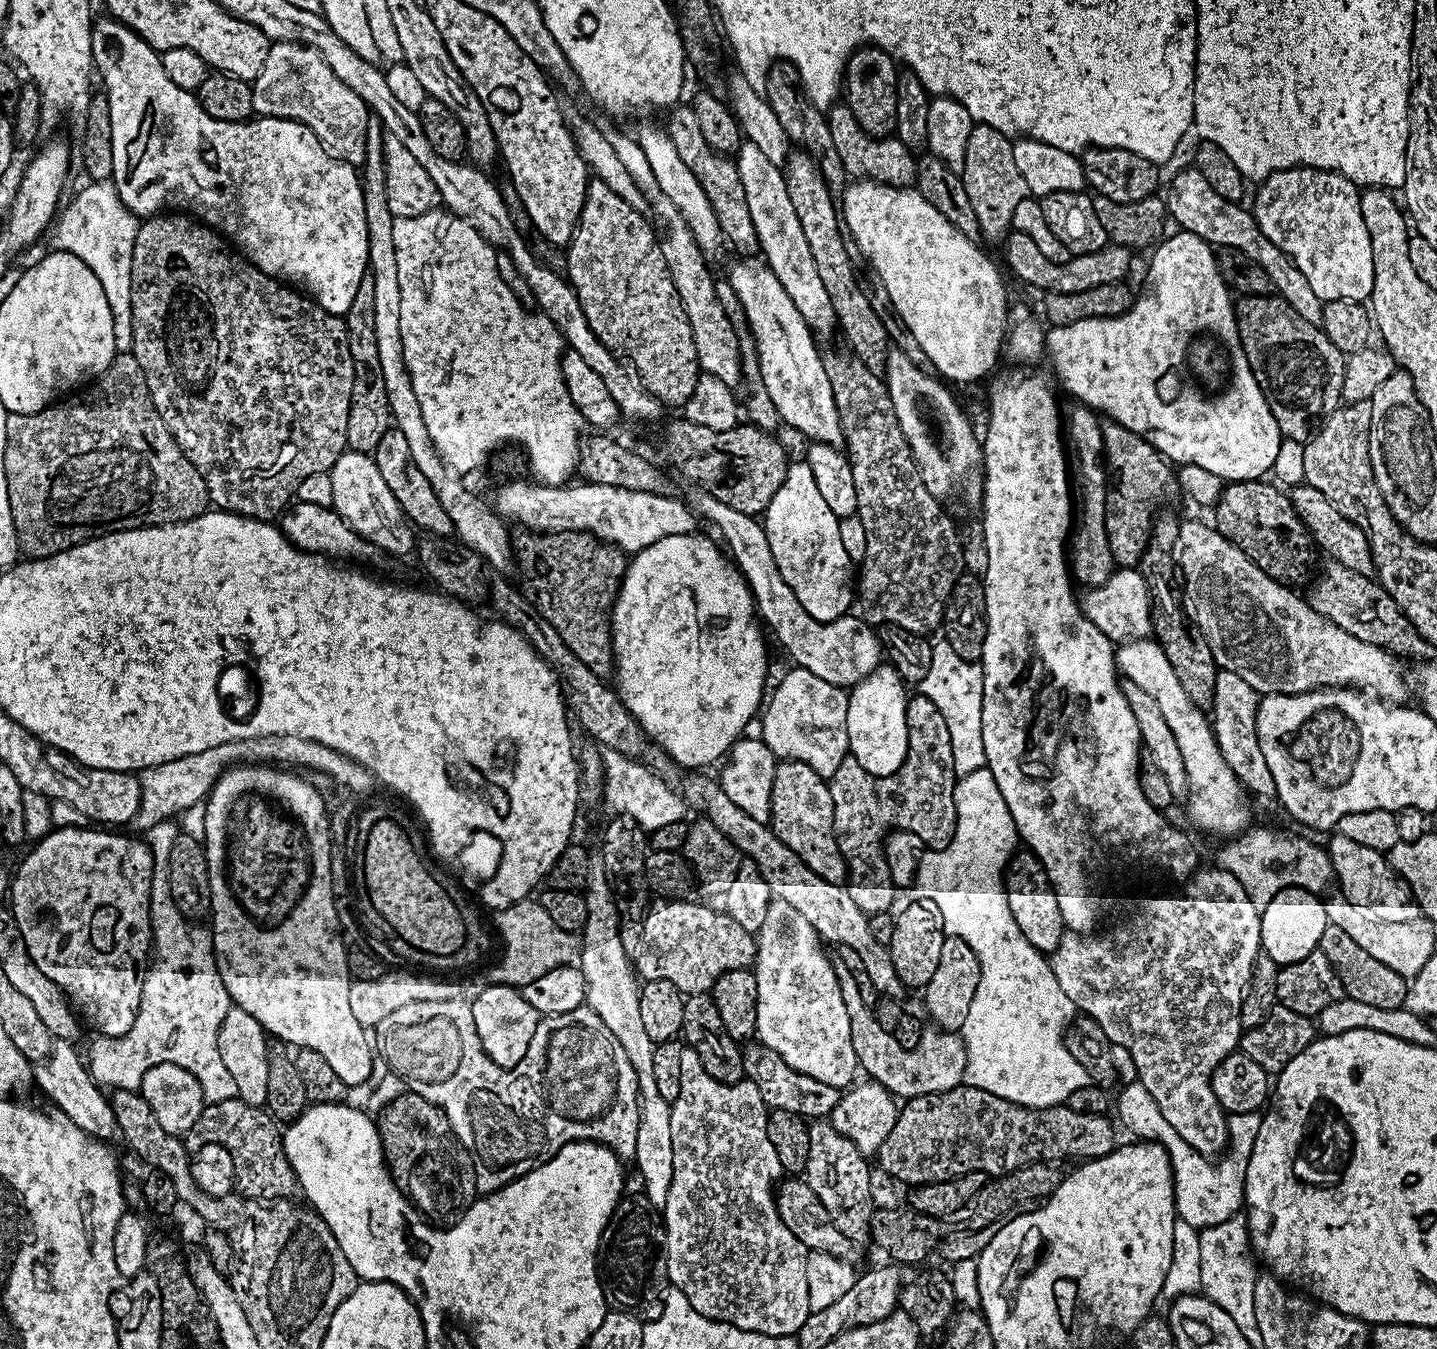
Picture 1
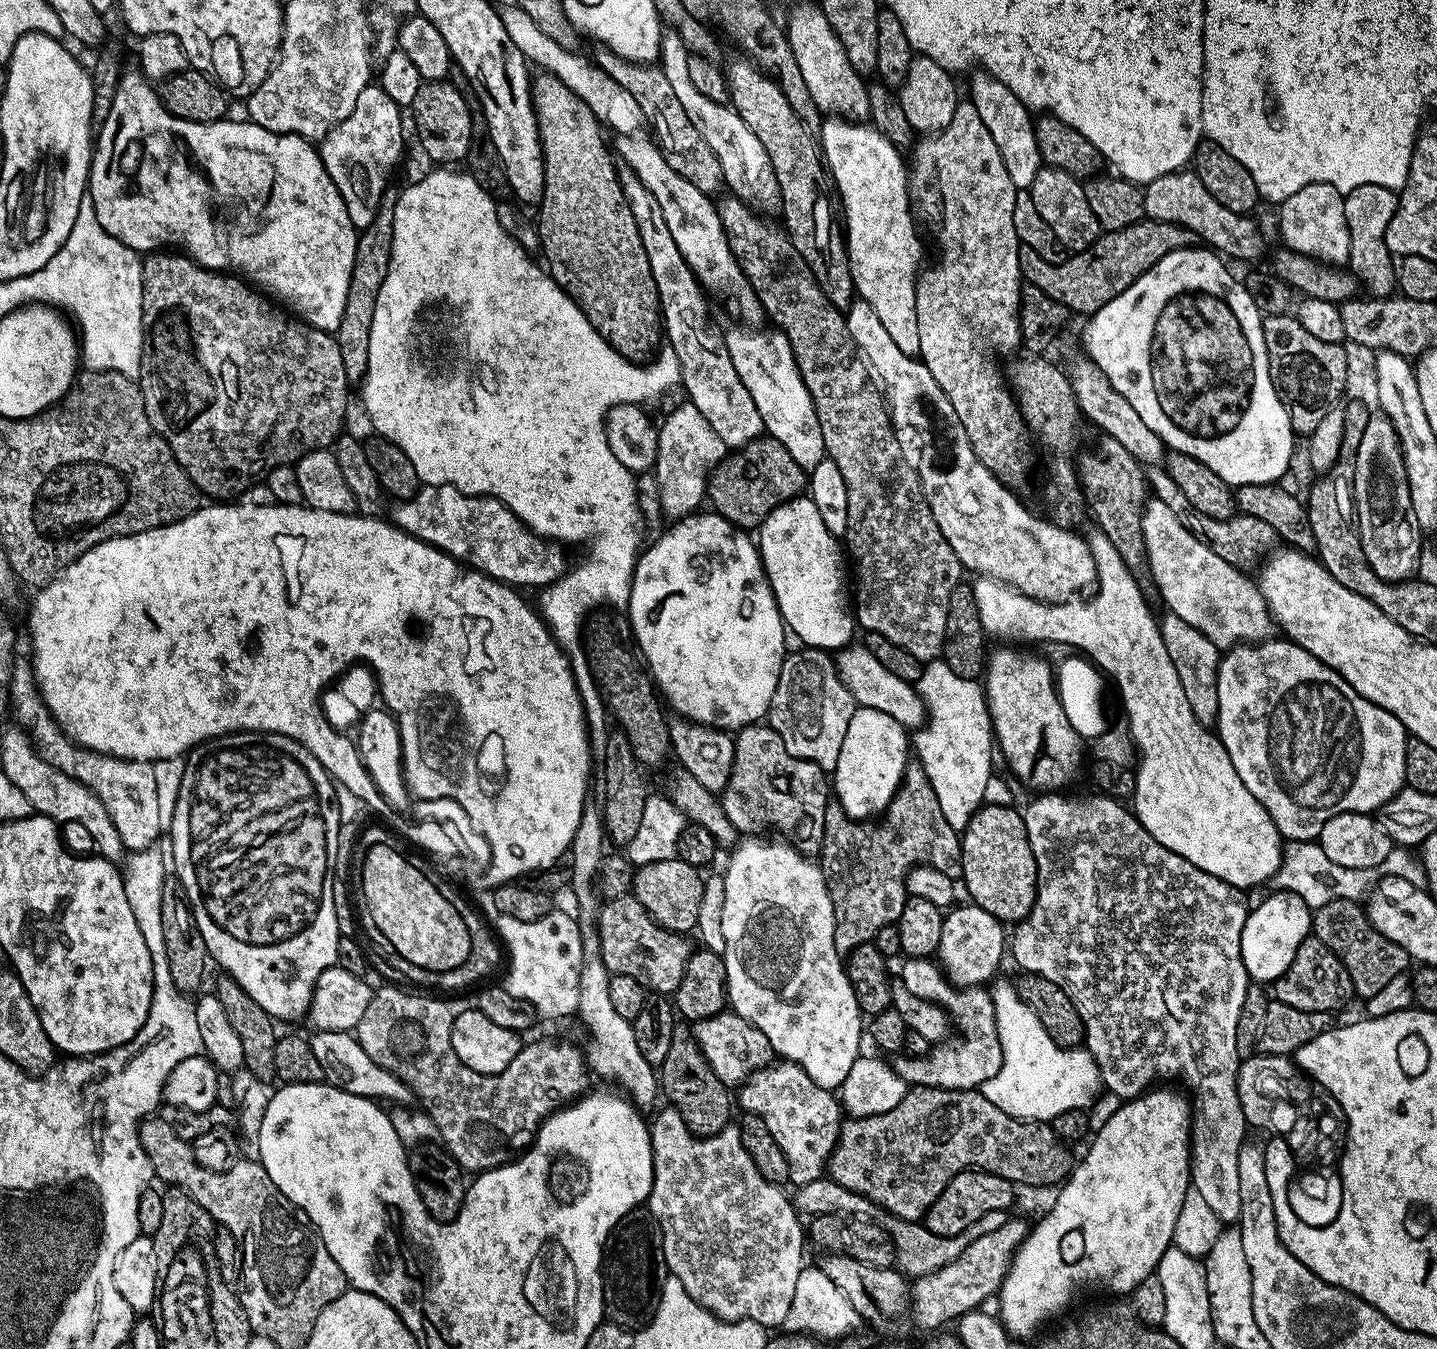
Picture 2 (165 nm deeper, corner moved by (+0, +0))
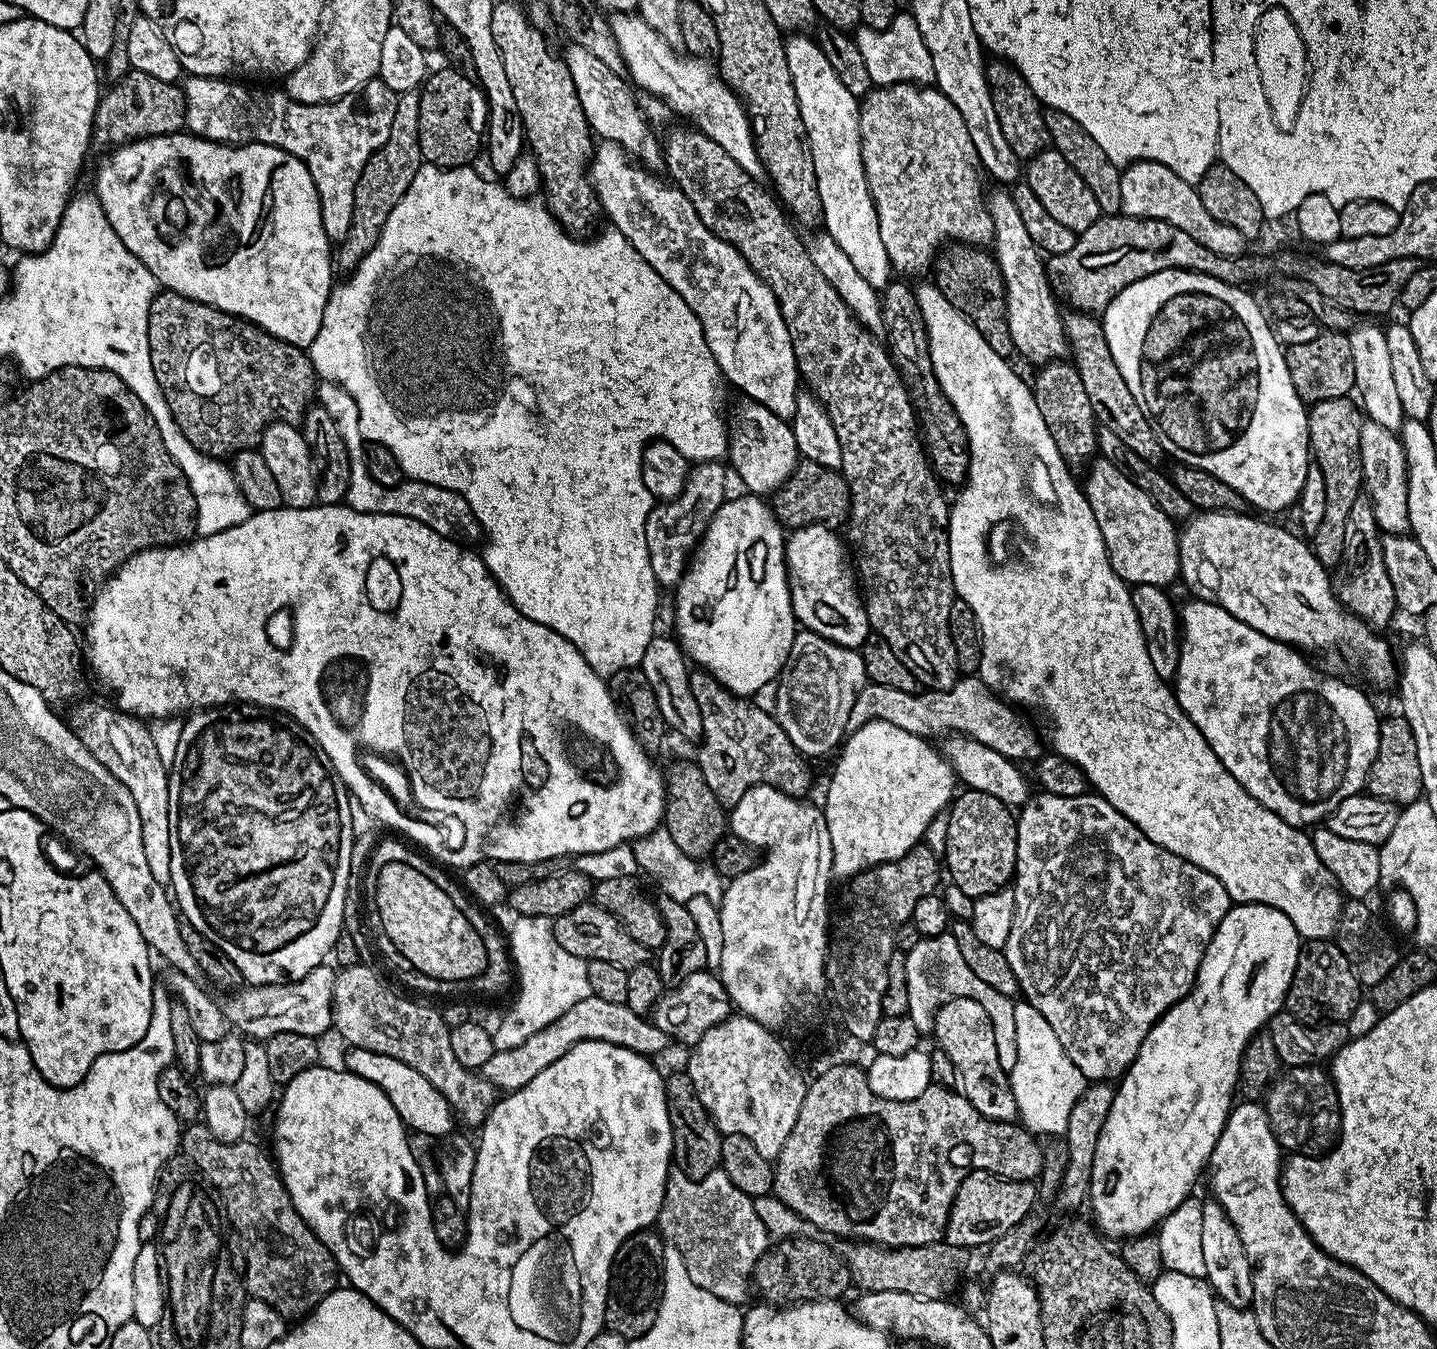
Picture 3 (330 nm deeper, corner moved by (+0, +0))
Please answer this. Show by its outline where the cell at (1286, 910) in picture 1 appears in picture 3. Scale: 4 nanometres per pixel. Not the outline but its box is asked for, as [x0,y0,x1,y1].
[1088,904,1302,1242]

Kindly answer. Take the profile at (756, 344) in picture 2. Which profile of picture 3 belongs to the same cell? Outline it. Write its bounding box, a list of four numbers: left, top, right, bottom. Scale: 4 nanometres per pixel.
[590,140,802,421]

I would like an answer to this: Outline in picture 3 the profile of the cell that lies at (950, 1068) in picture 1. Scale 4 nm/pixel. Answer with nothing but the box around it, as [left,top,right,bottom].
[906,934,1017,1072]

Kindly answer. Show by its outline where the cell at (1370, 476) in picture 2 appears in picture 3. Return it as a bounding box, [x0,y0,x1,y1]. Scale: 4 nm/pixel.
[1334,498,1397,630]

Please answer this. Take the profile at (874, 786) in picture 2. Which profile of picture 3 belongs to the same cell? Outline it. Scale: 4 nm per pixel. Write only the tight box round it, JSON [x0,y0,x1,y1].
[822,720,958,878]

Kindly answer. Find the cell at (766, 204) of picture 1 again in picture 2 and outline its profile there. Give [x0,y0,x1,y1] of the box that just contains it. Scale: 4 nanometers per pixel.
[658,30,781,218]

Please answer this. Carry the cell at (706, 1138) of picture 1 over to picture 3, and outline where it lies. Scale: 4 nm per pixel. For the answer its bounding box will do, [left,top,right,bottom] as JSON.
[658,1170,770,1306]

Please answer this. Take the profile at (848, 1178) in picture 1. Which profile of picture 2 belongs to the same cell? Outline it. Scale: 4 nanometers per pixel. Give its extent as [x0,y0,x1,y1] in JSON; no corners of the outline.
[738,1062,842,1186]

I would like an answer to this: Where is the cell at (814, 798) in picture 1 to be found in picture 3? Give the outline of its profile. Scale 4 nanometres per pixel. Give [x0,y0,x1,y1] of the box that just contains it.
[689,670,812,806]

